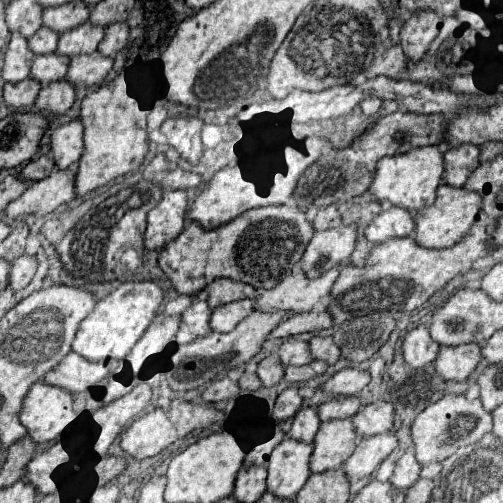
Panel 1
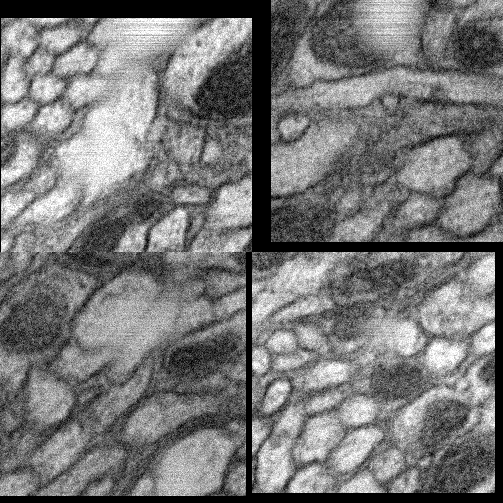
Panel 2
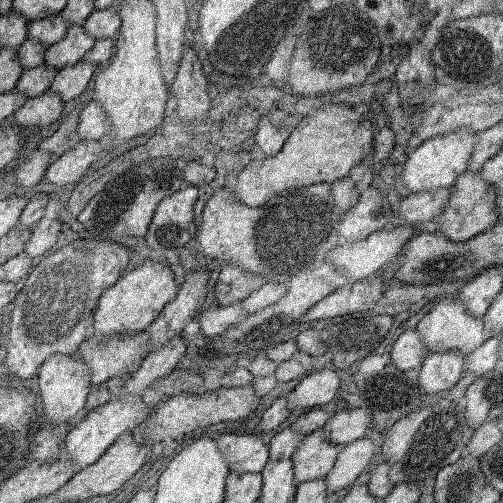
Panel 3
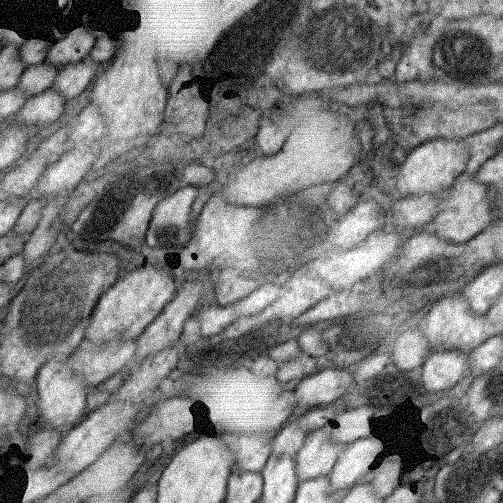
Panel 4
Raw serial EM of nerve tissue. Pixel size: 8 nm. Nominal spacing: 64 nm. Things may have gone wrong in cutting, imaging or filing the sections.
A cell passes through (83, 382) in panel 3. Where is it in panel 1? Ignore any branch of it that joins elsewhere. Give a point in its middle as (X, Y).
(48, 412)

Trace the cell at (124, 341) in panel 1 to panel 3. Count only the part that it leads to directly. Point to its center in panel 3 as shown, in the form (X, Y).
(130, 307)

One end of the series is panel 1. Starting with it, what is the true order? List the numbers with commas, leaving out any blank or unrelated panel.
1, 2, 4, 3

